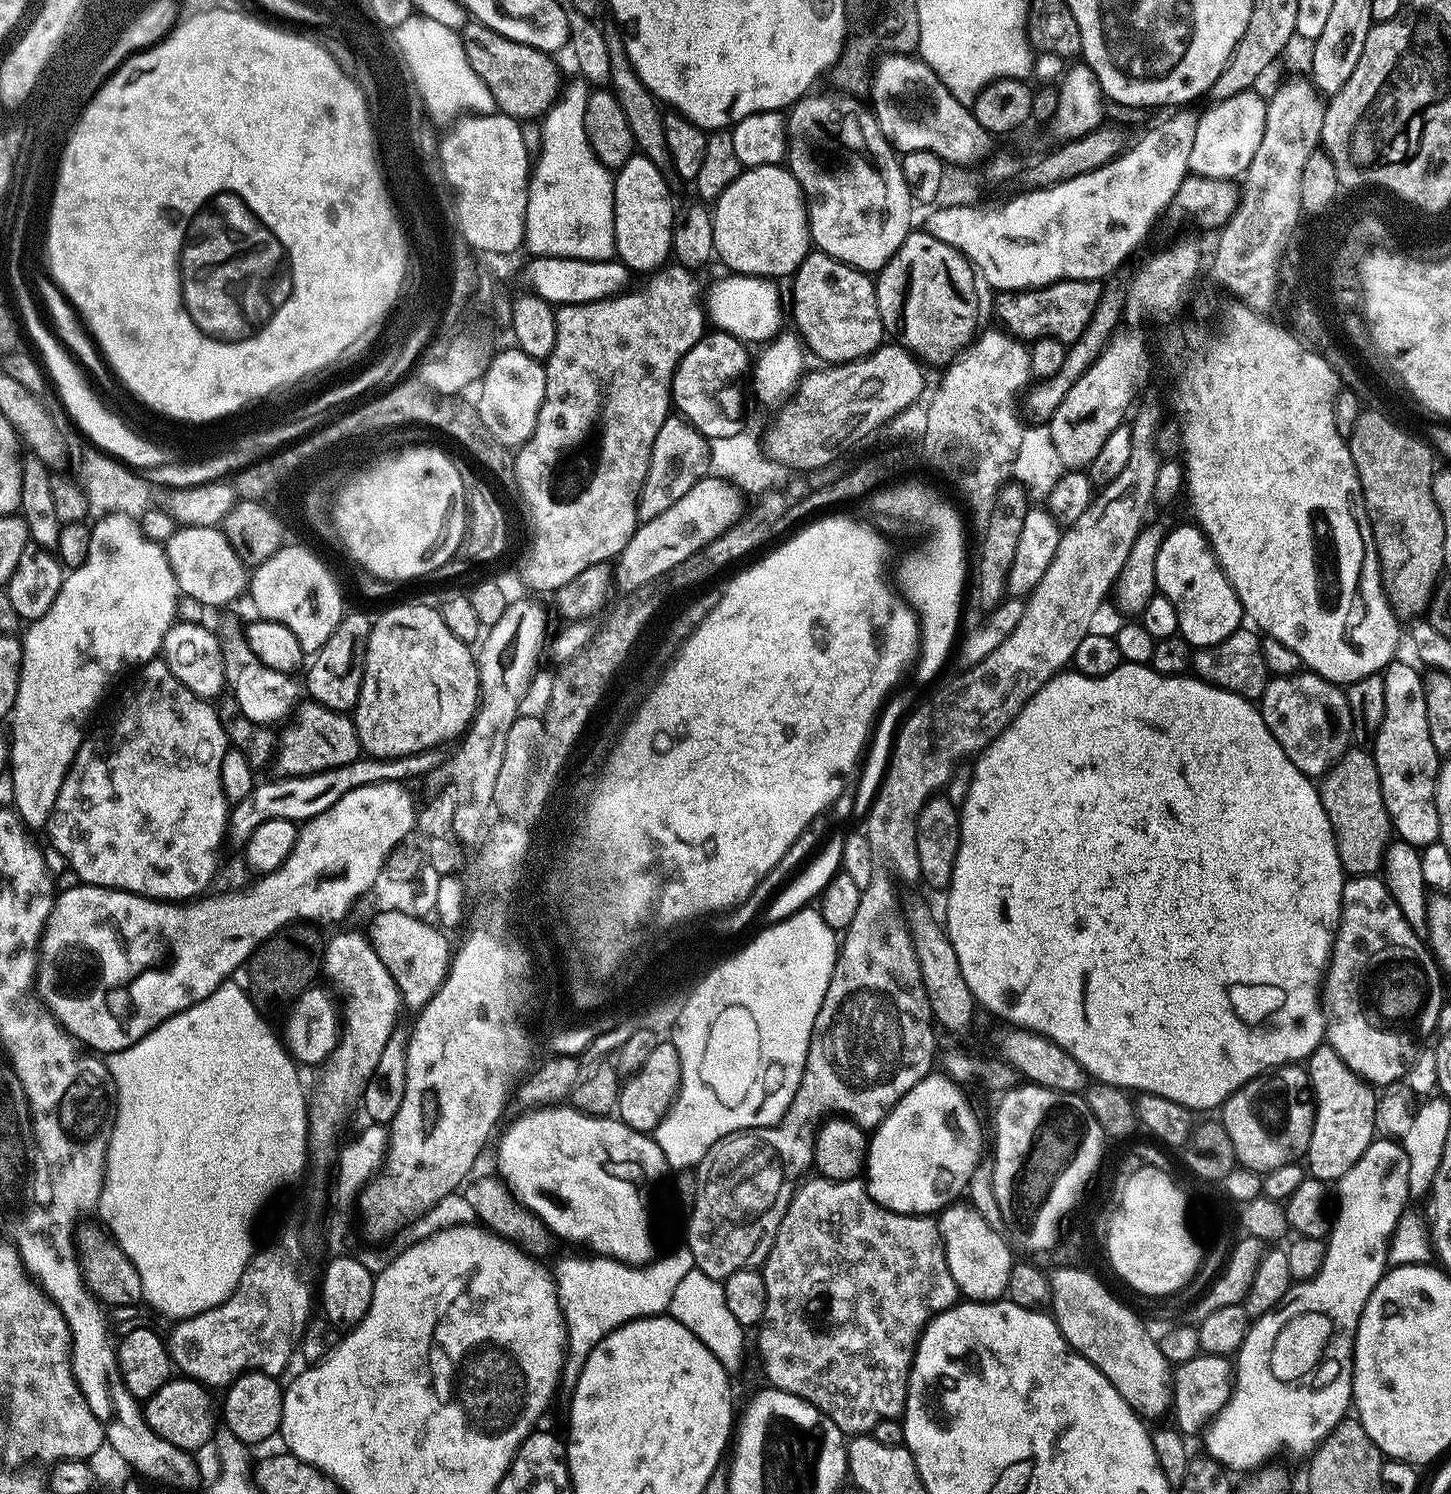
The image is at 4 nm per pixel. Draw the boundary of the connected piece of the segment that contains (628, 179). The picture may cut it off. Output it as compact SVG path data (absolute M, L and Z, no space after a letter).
M633 154L624 165L615 173L614 179L614 238L616 239L616 256L621 264L626 265L633 273L655 273L665 267L672 251L672 196L668 193L668 184L665 173L661 172L650 158Z

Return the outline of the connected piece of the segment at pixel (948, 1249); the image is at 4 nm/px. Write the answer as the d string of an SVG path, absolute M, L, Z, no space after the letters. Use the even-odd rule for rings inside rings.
M968 1202L949 1204L939 1213L938 1223L944 1238L946 1266L950 1266L957 1293L972 1302L1001 1299L1008 1291L1010 1270L1014 1263L1013 1249L1005 1233L994 1230Z

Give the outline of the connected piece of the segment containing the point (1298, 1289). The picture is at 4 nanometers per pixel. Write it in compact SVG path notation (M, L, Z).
M1392 1138L1373 1139L1362 1158L1354 1162L1338 1182L1340 1205L1334 1208L1322 1270L1313 1280L1293 1283L1283 1302L1251 1321L1240 1351L1234 1356L1232 1397L1202 1436L1208 1447L1205 1448L1207 1455L1213 1456L1225 1469L1233 1473L1251 1473L1282 1448L1311 1454L1320 1441L1327 1438L1333 1426L1349 1415L1353 1407L1352 1351L1356 1345L1358 1322L1374 1286L1384 1277L1389 1239L1401 1214L1409 1207L1409 1174L1410 1162L1403 1143Z

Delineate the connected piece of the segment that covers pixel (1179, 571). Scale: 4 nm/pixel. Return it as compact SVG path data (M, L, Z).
M1195 523L1184 524L1173 532L1171 529L1165 535L1162 546L1158 550L1158 562L1154 562L1154 574L1159 595L1170 598L1174 611L1178 614L1179 635L1183 636L1185 642L1191 644L1193 649L1214 646L1241 627L1245 619L1244 607L1238 602L1238 594L1234 594L1234 586L1230 586L1226 574L1216 561L1215 554L1208 547L1208 539Z

